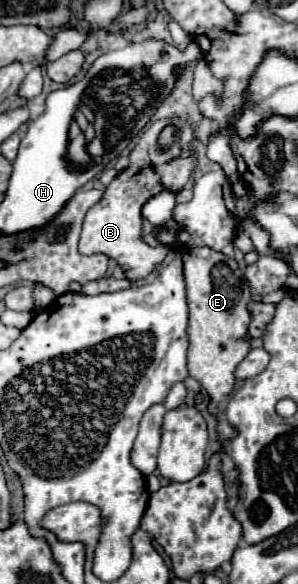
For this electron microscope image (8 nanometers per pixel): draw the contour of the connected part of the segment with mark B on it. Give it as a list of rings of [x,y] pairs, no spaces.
[[[162,119],[152,123],[144,135],[140,137],[140,141],[136,143],[136,147],[130,153],[130,167],[122,171],[122,175],[118,175],[106,189],[102,199],[88,209],[86,219],[84,219],[84,229],[82,229],[82,237],[80,237],[80,245],[78,251],[82,255],[93,255],[104,253],[108,257],[112,257],[126,273],[126,279],[130,283],[136,283],[140,279],[146,279],[156,267],[160,267],[168,255],[168,249],[164,245],[158,247],[148,247],[142,239],[140,239],[140,225],[142,225],[142,205],[156,195],[162,189],[168,189],[172,193],[180,191],[194,167],[196,167],[196,159],[188,157],[188,159],[178,159],[180,155],[180,147],[178,143],[172,145],[168,151],[160,151],[156,147],[156,139],[158,133],[164,125],[174,123],[180,125],[180,119]]]

